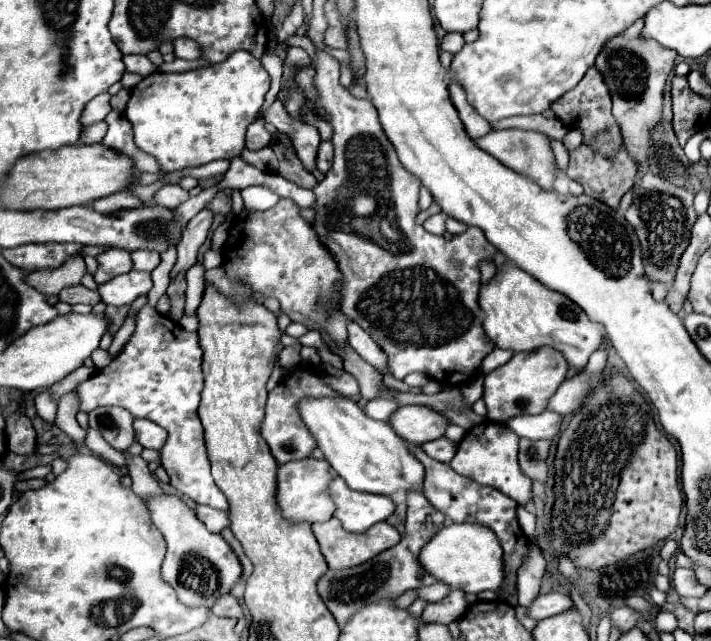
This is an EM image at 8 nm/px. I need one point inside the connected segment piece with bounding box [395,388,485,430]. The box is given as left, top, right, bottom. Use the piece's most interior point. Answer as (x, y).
(449, 402)

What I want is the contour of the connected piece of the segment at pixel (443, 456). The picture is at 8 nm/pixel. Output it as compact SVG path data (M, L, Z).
M437 438L437 440L425 442L425 444L421 446L421 450L423 450L427 456L431 456L431 458L435 458L435 460L439 460L439 462L451 462L451 458L453 458L455 452L457 452L457 446L451 444L447 438Z

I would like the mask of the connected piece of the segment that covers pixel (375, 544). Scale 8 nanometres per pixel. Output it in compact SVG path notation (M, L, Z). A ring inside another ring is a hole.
M331 518L323 524L313 524L313 534L321 546L321 554L325 556L329 568L351 568L351 566L359 566L367 560L371 560L371 556L377 556L379 552L395 546L399 542L399 532L389 526L387 522L379 522L375 526L371 526L365 534L351 534L351 532L345 532L339 524L339 520Z

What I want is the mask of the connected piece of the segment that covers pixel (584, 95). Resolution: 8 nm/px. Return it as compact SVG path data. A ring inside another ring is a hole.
M591 66L585 72L585 78L567 94L563 94L559 100L555 100L551 104L551 110L555 112L555 116L567 126L567 128L577 128L583 134L583 144L587 144L593 152L599 152L601 156L615 156L615 152L619 152L621 146L621 132L619 132L619 124L611 114L611 96L609 96L609 88L603 82L601 72ZM601 134L609 134L607 138L599 140Z

